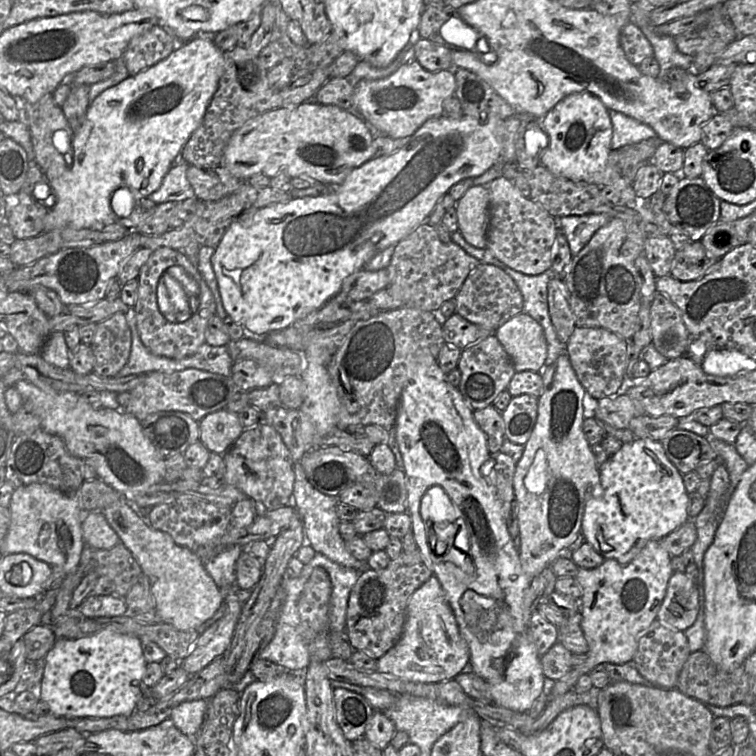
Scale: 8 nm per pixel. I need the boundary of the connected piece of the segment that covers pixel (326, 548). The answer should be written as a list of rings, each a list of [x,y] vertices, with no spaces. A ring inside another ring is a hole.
[[[294,463],[295,481],[290,502],[294,502],[299,517],[303,521],[305,541],[316,553],[323,554],[333,562],[353,568],[360,573],[370,569],[367,561],[356,559],[346,548],[345,541],[339,533],[340,519],[336,514],[337,497],[321,493],[307,479],[301,463]]]

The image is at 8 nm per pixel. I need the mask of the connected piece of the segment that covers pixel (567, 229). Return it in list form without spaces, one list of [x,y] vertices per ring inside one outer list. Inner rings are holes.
[[[606,214],[563,216],[558,219],[558,230],[566,236],[571,255],[574,257],[590,241],[594,233],[610,220]]]

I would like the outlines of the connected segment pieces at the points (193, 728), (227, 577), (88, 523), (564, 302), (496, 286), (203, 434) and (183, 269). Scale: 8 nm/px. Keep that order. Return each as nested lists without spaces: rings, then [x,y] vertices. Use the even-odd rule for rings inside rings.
[[[206,699],[182,702],[172,710],[170,720],[183,734],[195,738],[205,719],[207,706]]]
[[[232,545],[204,562],[206,571],[220,589],[236,586],[236,562],[242,551],[242,546]]]
[[[83,512],[81,527],[85,544],[93,549],[111,549],[120,542],[102,512]]]
[[[555,276],[548,283],[548,308],[557,337],[566,345],[576,327],[575,316],[568,302],[564,280]]]
[[[480,263],[466,277],[463,285],[454,297],[455,312],[471,323],[480,325],[490,331],[496,331],[511,317],[523,311],[523,297],[514,280],[495,265]]]
[[[225,408],[207,414],[199,422],[199,440],[210,453],[223,455],[241,435],[244,427],[238,413]]]
[[[161,247],[141,266],[137,280],[133,309],[143,345],[152,354],[171,359],[194,354],[205,342],[208,321],[216,314],[213,294],[197,267],[181,251]]]

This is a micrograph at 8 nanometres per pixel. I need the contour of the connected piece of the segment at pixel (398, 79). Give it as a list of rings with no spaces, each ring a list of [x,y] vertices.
[[[412,60],[388,77],[359,81],[354,86],[353,110],[378,133],[392,139],[409,138],[427,120],[444,114],[444,102],[454,96],[455,89],[454,69],[429,72]]]

